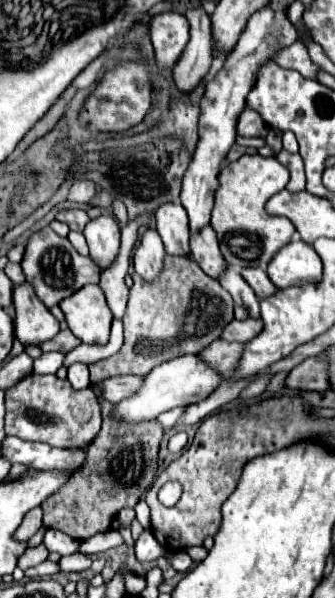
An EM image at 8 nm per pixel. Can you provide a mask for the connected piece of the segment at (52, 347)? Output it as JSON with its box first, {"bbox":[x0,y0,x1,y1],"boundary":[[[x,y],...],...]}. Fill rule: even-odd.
{"bbox":[39,329,81,353],"boundary":[[[65,329],[65,331],[59,331],[51,341],[41,343],[39,347],[41,347],[41,351],[63,351],[63,353],[69,353],[69,351],[75,349],[79,343],[81,343],[81,341],[79,341],[69,329]]]}

